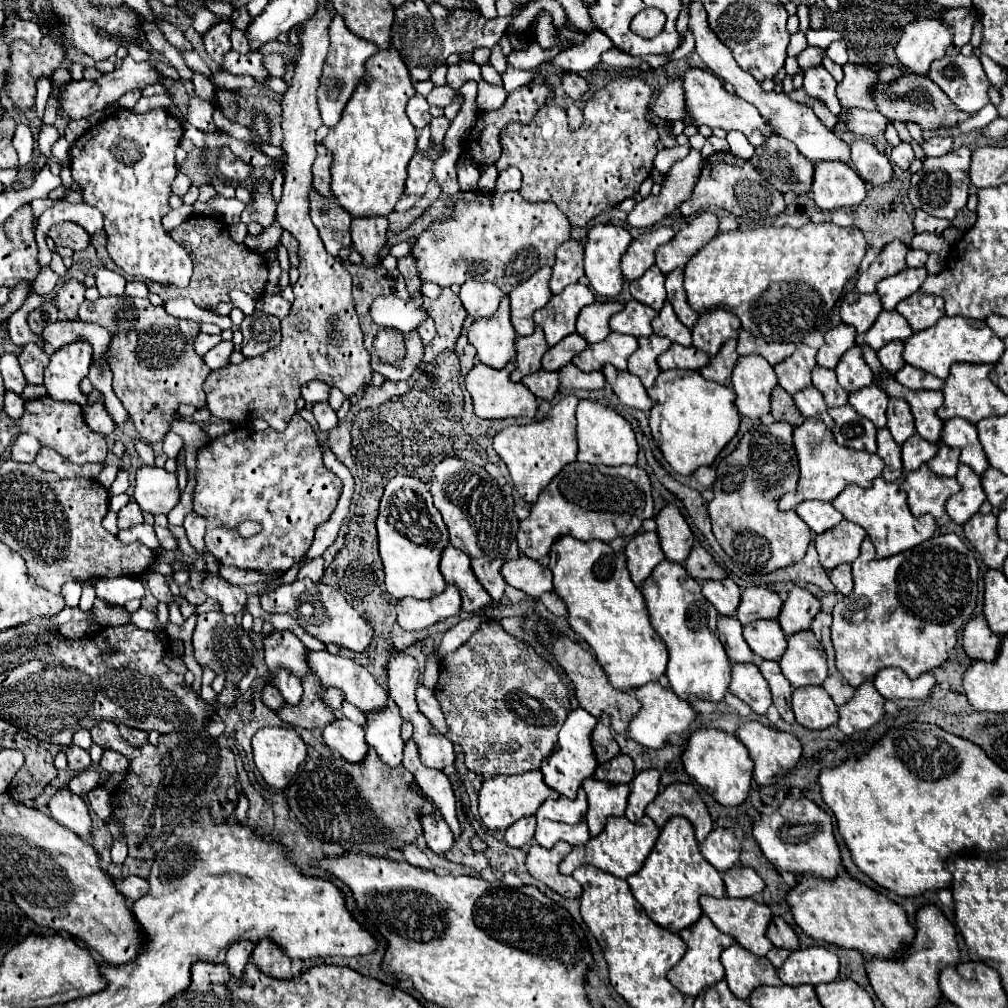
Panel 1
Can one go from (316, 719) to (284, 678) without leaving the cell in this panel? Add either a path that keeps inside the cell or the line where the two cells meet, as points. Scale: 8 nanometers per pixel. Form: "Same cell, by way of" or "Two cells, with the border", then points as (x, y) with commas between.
Two cells, with the border (287, 704), (291, 706), (298, 706), (301, 703), (303, 695), (302, 683), (304, 681)

